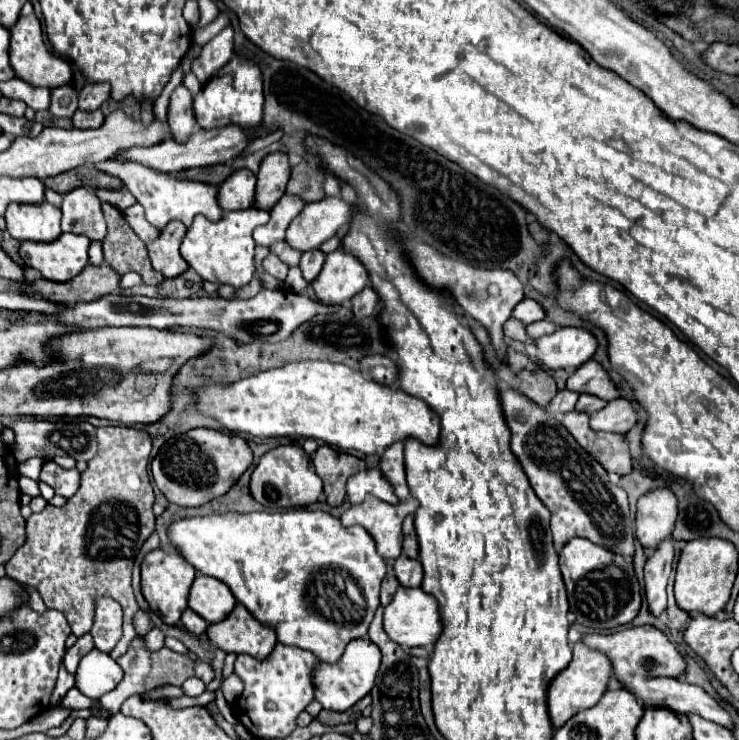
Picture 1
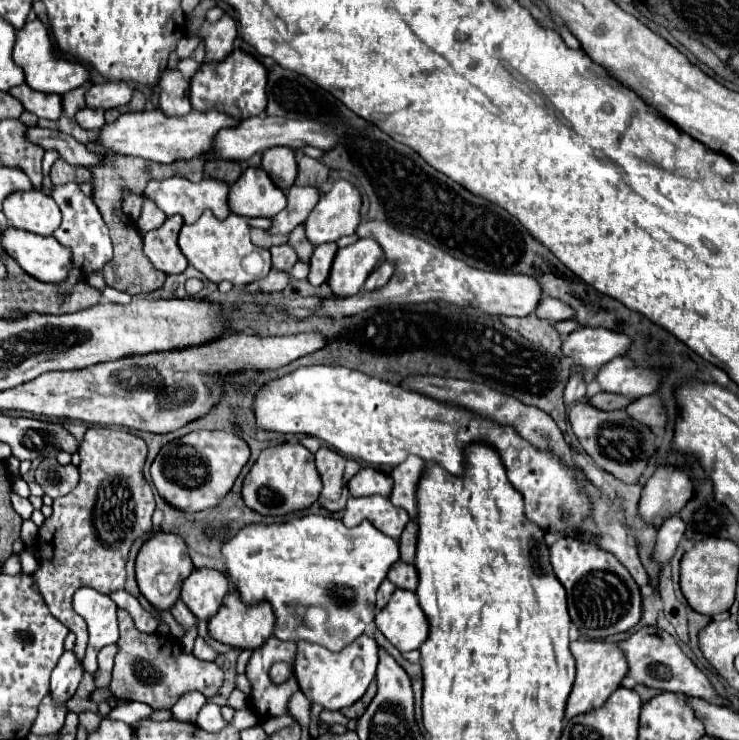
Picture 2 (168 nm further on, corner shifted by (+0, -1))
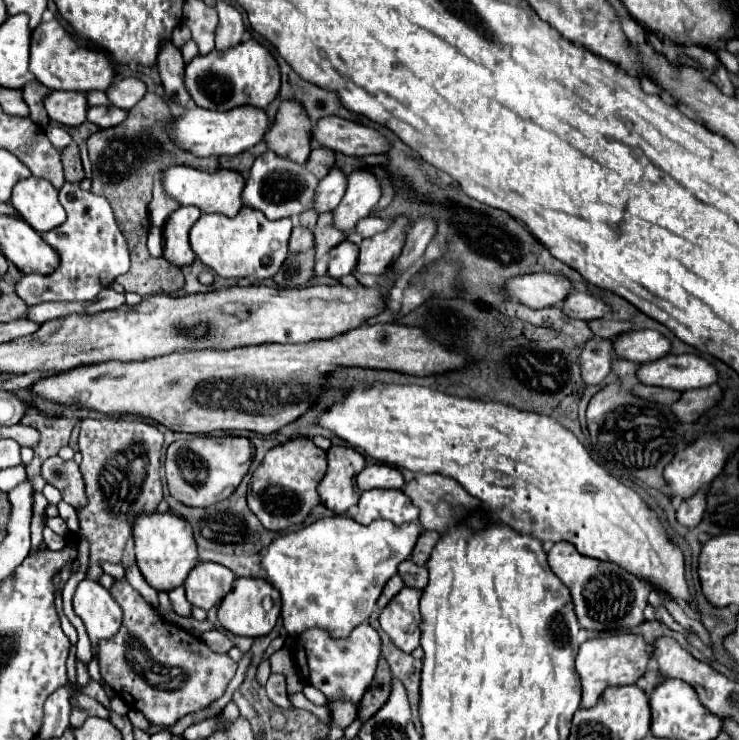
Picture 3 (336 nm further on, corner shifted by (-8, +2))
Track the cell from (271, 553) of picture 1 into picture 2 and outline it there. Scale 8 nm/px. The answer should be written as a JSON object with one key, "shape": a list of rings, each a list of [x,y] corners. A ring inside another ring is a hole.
{"shape":[[[323,515],[293,517],[285,523],[255,523],[239,529],[231,541],[221,545],[221,557],[227,565],[227,577],[233,581],[245,605],[267,601],[277,617],[275,637],[281,641],[309,641],[327,647],[329,651],[341,651],[353,639],[357,639],[369,623],[375,619],[375,593],[381,581],[387,577],[389,567],[399,559],[399,545],[375,529],[369,521],[349,529],[341,519]],[[309,609],[319,611],[319,619],[311,623],[307,619]]]}

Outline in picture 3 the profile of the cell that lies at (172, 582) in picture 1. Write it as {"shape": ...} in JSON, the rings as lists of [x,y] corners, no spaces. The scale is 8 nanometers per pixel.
{"shape":[[[155,512],[155,514],[143,514],[143,518],[135,520],[133,530],[135,540],[135,556],[137,566],[145,580],[155,588],[169,592],[175,586],[181,586],[189,574],[189,570],[199,562],[197,558],[197,544],[191,532],[191,526],[187,520],[179,518],[175,512]]]}

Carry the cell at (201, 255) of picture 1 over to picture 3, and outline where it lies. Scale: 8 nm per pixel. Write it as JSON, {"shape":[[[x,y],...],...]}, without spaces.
{"shape":[[[243,206],[235,218],[223,214],[203,214],[191,228],[189,240],[195,256],[223,278],[273,278],[287,258],[287,238],[291,236],[291,218],[267,220],[263,212]]]}

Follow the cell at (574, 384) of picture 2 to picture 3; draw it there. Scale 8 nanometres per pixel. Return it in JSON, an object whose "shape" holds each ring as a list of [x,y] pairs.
{"shape":[[[591,338],[581,352],[581,374],[585,384],[599,384],[609,372],[615,354],[611,354],[611,340]]]}

